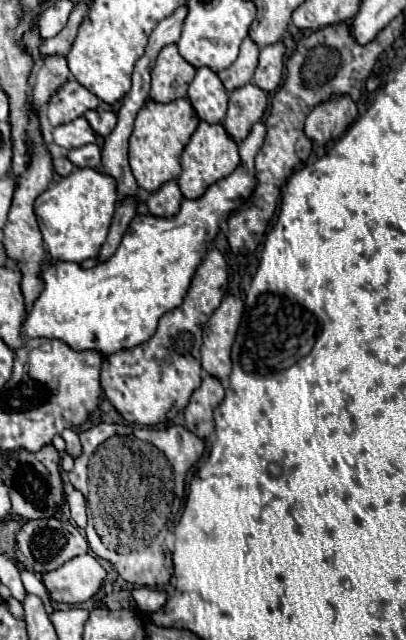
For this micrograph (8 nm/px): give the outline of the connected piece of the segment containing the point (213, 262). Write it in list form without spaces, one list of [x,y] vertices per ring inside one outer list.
[[[212,248],[198,266],[182,306],[166,312],[160,318],[156,334],[144,344],[108,354],[104,358],[100,376],[102,390],[126,422],[134,426],[154,426],[168,412],[180,412],[186,408],[192,392],[200,386],[200,346],[204,324],[218,308],[226,288],[226,262],[220,250]]]

